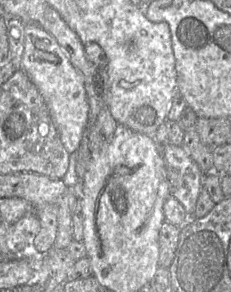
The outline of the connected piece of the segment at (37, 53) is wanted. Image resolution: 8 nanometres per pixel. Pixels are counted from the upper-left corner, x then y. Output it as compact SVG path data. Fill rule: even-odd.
M36 24L24 25L24 52L22 56L21 70L28 75L41 94L65 150L69 154L76 152L80 146L83 133L88 125L89 104L83 78L72 65L56 39Z

